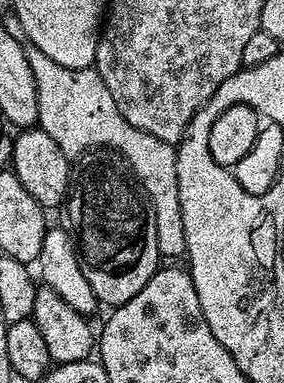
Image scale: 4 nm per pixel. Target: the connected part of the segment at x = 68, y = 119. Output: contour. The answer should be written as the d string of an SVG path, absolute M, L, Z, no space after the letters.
M29 42L23 43L23 52L29 61L29 69L33 69L33 77L37 85L37 109L39 110L38 126L45 133L49 133L49 137L53 137L53 141L57 141L57 145L61 145L61 149L68 157L78 157L84 155L86 151L96 149L106 149L114 151L116 155L121 155L123 160L131 166L131 175L136 183L143 187L143 192L146 193L148 201L151 202L151 212L155 215L155 224L157 225L157 249L160 256L167 261L179 261L186 256L187 246L185 245L185 221L181 221L181 193L177 189L177 147L176 144L166 143L157 137L153 137L153 133L145 133L141 129L137 129L133 125L129 125L129 121L125 121L125 117L121 117L121 109L117 109L117 101L113 101L113 93L109 93L109 85L105 85L105 81L101 81L99 72L94 66L86 67L85 69L65 69L65 65L57 65L57 61L49 61L49 57L45 57L45 53L41 53L41 49L37 49L37 45Z

